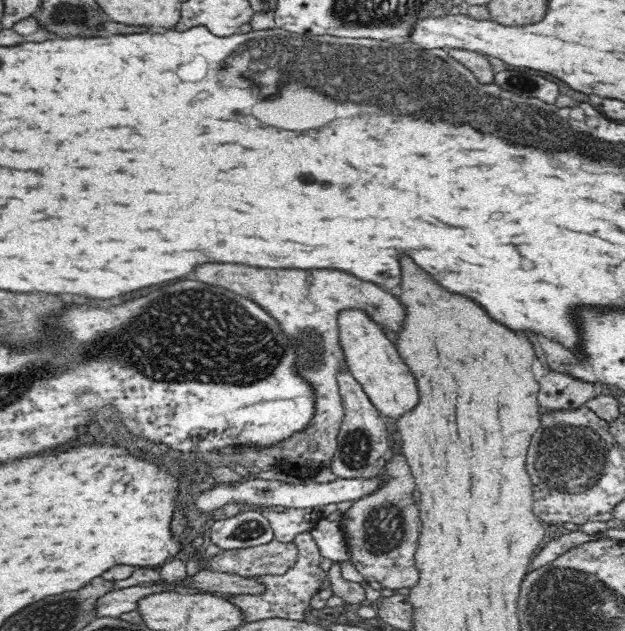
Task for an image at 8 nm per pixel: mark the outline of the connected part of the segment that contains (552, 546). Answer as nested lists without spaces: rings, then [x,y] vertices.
[[[571,532],[568,533],[568,535],[562,535],[558,539],[554,538],[546,543],[546,545],[540,549],[538,555],[531,560],[529,573],[536,571],[536,569],[540,569],[540,567],[549,565],[552,561],[555,561],[560,557],[560,555],[566,553],[570,547],[574,547],[574,545],[578,545],[578,543],[597,538],[604,538],[606,536],[607,535],[604,532],[593,535],[586,535],[586,533],[583,532]]]

